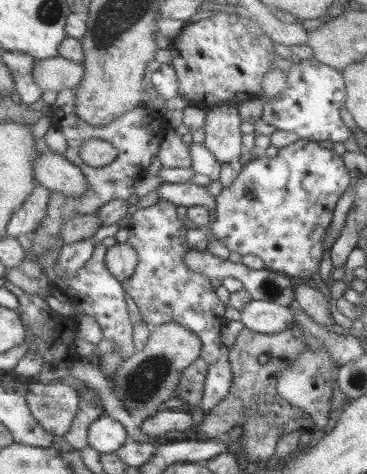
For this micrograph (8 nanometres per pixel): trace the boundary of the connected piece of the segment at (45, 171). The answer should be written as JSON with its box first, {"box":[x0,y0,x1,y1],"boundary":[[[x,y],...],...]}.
{"box":[33,147,87,197],"boundary":[[[48,147],[42,148],[33,163],[33,170],[37,181],[53,192],[76,197],[87,190],[85,172],[64,154],[57,154]]]}

